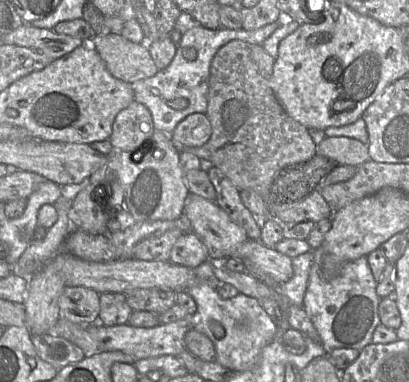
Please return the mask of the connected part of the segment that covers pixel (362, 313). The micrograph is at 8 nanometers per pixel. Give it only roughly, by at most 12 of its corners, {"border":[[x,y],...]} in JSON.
{"border":[[313,250],[303,308],[327,350],[361,351],[381,323],[367,256],[323,279]]}

